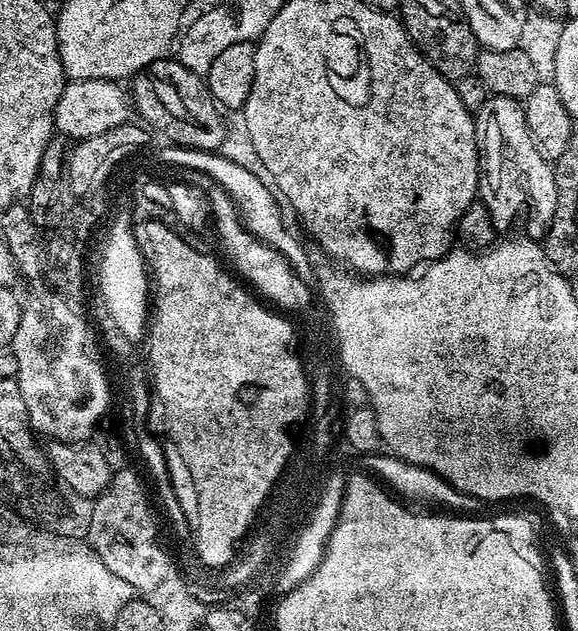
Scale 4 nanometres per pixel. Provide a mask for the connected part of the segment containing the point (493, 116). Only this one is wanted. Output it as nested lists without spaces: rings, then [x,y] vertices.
[[[490,96],[486,104],[475,111],[474,121],[476,145],[480,147],[479,201],[484,203],[500,232],[508,232],[504,230],[510,229],[528,206],[527,237],[543,239],[558,204],[556,172],[553,163],[542,160],[538,148],[534,148],[534,140],[530,140],[523,105],[515,98]]]

